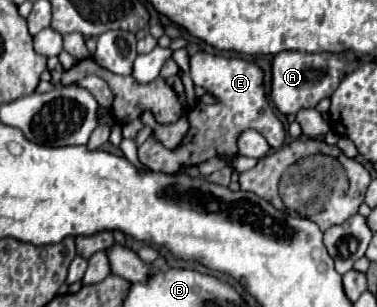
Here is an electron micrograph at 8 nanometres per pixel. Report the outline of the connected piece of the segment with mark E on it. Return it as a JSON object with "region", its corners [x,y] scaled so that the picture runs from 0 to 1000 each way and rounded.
{"region":[[[523,173],[507,186],[507,257],[523,283],[544,283],[560,309],[581,316],[581,342],[538,342],[512,349],[501,362],[507,420],[475,466],[464,492],[438,485],[422,459],[395,446],[369,479],[369,524],[390,537],[401,557],[416,564],[469,564],[496,537],[528,537],[570,505],[586,511],[623,511],[629,505],[629,446],[645,420],[687,427],[724,485],[740,485],[756,453],[756,420],[735,375],[724,368],[719,342],[708,336],[698,296],[698,231],[645,192],[602,192],[586,179],[560,173]]]}

